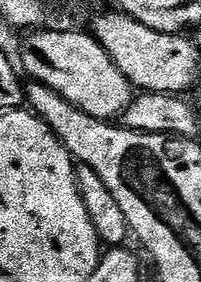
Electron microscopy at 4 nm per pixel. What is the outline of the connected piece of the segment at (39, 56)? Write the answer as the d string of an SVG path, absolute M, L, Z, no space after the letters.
M38 28L23 37L26 39L22 42L21 69L26 69L33 81L52 88L64 96L64 100L88 112L88 116L103 120L117 119L132 101L132 87L124 72L120 72L108 52L104 52L93 33L50 29Z

